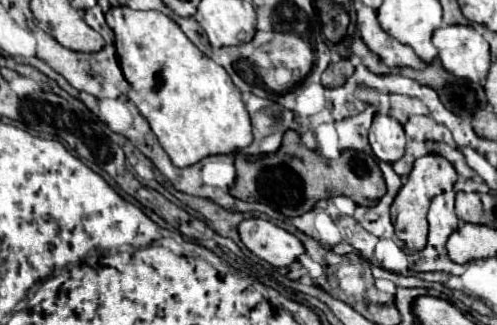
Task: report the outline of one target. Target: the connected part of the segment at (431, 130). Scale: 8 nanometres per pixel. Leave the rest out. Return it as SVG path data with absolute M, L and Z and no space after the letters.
M415 115L405 123L405 133L415 141L443 141L447 129L429 115Z

